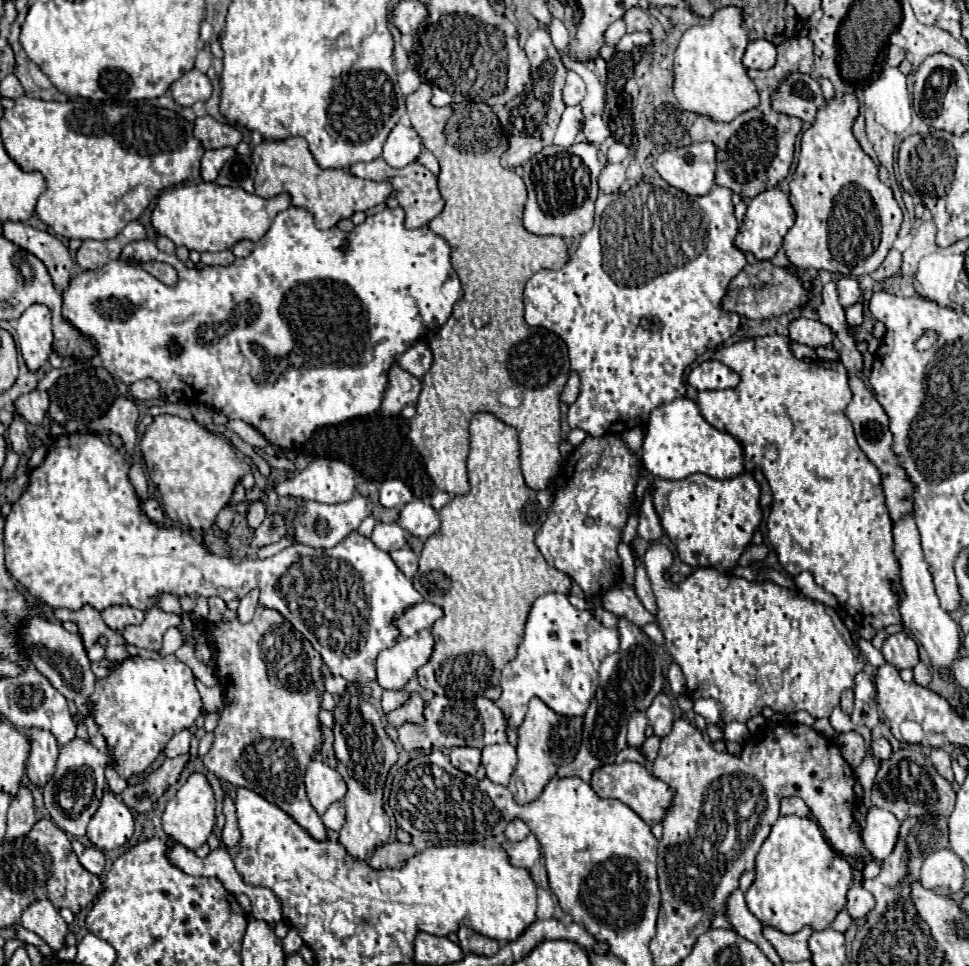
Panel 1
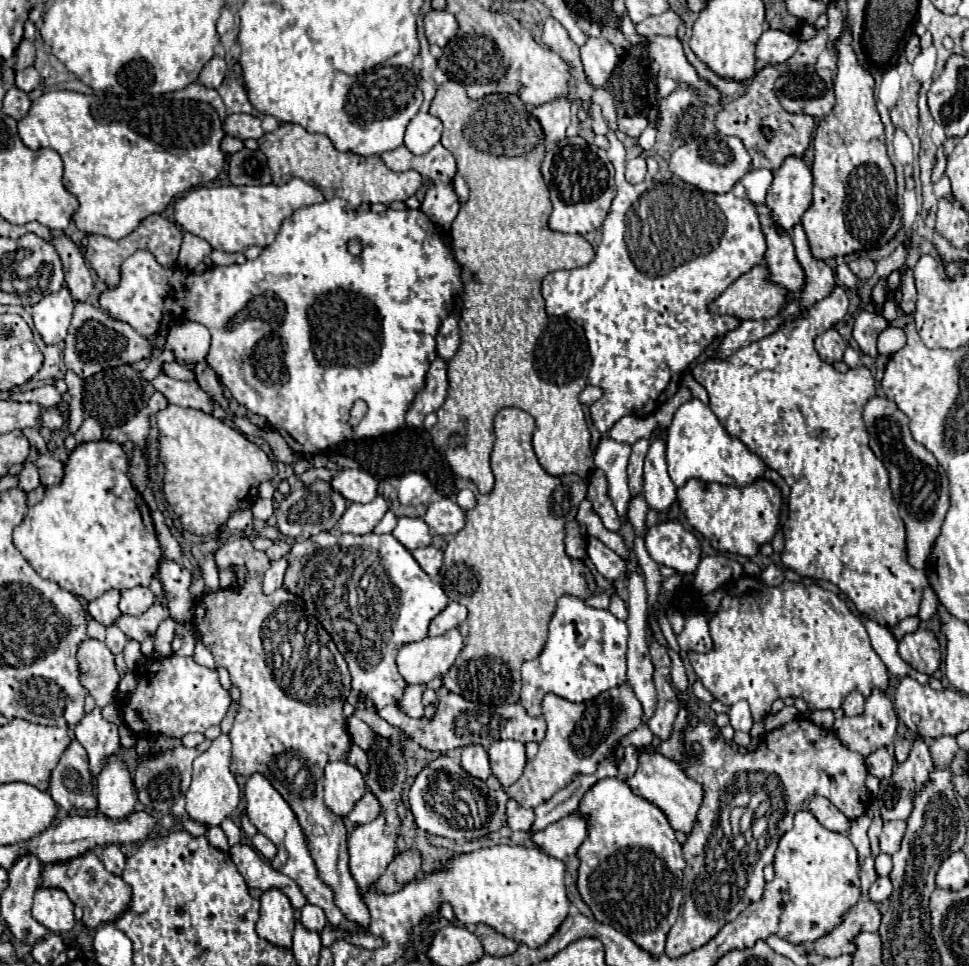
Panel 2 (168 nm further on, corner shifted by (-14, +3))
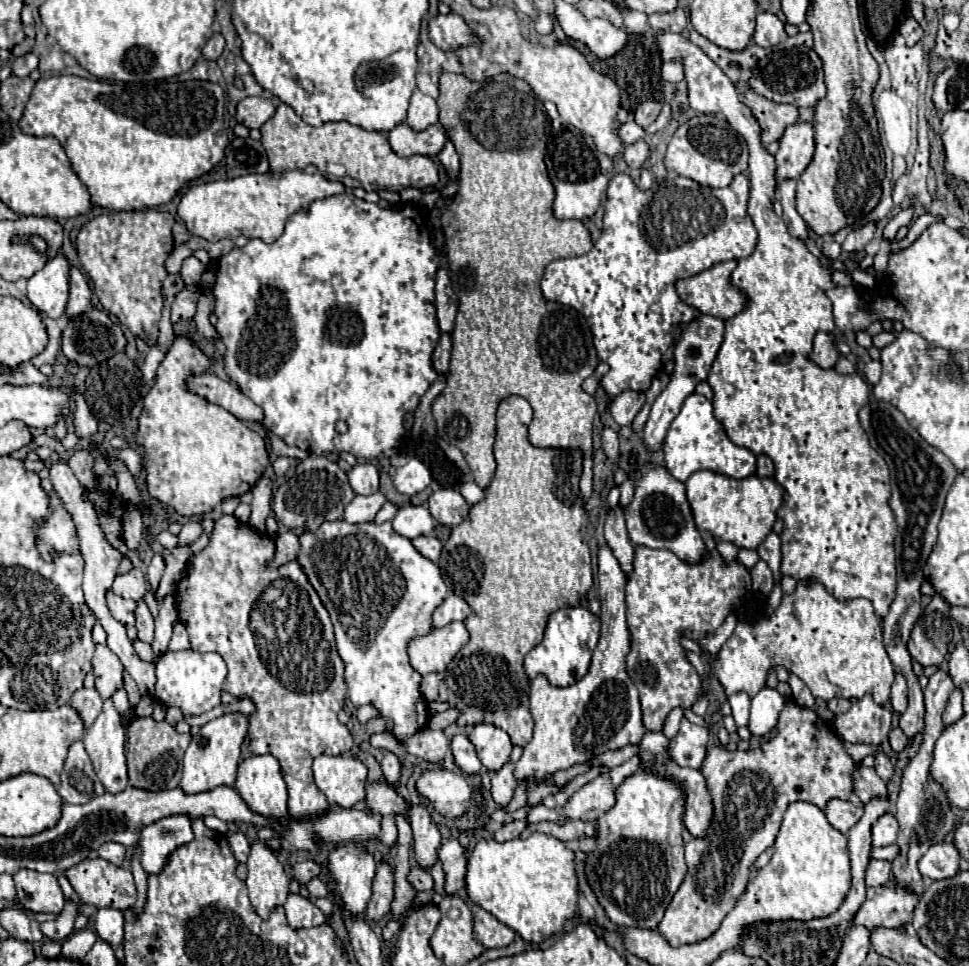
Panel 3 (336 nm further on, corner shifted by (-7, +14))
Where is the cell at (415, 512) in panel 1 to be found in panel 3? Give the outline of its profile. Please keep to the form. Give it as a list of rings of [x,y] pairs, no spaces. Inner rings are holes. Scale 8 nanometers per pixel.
[[[453,488],[437,490],[429,498],[429,512],[431,512],[431,516],[439,524],[445,524],[445,526],[461,524],[467,518],[469,508],[471,506],[465,502],[465,498]]]

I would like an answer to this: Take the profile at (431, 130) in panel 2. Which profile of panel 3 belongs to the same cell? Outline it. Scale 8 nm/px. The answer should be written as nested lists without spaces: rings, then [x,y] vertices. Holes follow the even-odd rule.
[[[415,90],[409,104],[407,124],[413,126],[413,130],[425,130],[435,122],[437,122],[437,102],[431,96],[423,94],[421,90]]]

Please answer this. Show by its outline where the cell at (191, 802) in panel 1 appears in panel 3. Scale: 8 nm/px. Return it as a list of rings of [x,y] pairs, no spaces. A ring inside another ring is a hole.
[[[227,712],[203,724],[201,730],[193,734],[191,744],[185,750],[181,790],[185,790],[187,794],[197,794],[201,790],[213,790],[213,786],[223,784],[231,786],[237,776],[241,746],[247,738],[247,730],[249,730],[249,716],[243,712]]]

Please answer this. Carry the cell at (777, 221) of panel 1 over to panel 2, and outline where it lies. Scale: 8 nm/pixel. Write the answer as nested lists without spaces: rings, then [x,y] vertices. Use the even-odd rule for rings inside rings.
[[[788,157],[774,173],[774,181],[766,195],[772,223],[790,233],[812,205],[812,173],[802,157]]]

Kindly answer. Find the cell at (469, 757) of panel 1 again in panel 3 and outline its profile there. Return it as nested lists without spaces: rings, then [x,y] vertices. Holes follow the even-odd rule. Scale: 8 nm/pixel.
[[[459,734],[451,740],[451,750],[453,750],[455,764],[461,772],[465,772],[465,774],[479,774],[481,772],[481,768],[483,768],[481,760],[477,758],[475,748],[465,734]]]

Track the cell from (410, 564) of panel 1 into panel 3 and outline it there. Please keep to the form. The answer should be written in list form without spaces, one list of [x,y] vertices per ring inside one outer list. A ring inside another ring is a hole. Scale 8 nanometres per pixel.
[[[421,536],[421,538],[415,538],[413,540],[413,546],[429,560],[437,562],[439,560],[439,554],[441,554],[441,548],[443,544],[435,538],[435,536]]]

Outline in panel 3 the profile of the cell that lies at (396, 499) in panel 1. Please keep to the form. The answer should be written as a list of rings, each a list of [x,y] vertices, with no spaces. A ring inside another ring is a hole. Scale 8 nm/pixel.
[[[411,458],[407,464],[397,468],[397,474],[395,474],[393,482],[395,482],[395,488],[401,494],[413,496],[413,494],[425,490],[431,484],[431,472],[421,460]]]

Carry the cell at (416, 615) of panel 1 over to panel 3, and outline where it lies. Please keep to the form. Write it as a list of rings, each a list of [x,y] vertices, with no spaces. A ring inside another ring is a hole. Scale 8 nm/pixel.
[[[449,594],[441,606],[433,612],[433,628],[443,628],[455,620],[465,620],[471,614],[471,606],[455,594]]]

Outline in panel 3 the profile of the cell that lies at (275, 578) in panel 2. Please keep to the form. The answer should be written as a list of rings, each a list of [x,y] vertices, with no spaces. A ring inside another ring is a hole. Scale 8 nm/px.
[[[285,530],[285,532],[277,534],[275,544],[277,544],[277,552],[275,552],[275,558],[271,562],[273,566],[281,566],[281,564],[291,562],[291,560],[297,558],[297,552],[299,552],[299,536],[293,530]]]

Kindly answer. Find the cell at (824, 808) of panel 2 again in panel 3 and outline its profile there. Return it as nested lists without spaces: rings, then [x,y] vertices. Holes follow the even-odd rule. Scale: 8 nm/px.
[[[833,800],[827,804],[825,814],[833,824],[833,828],[847,834],[861,820],[863,806],[853,806],[851,802],[845,802],[845,800]]]

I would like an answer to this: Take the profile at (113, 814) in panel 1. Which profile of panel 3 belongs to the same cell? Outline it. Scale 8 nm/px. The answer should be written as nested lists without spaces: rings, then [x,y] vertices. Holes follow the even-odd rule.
[[[111,698],[103,702],[101,714],[95,718],[95,722],[87,728],[83,736],[83,744],[87,754],[93,760],[93,766],[97,770],[97,776],[103,780],[103,786],[107,792],[117,794],[127,788],[127,764],[125,764],[125,728],[121,724],[121,716],[115,710]]]

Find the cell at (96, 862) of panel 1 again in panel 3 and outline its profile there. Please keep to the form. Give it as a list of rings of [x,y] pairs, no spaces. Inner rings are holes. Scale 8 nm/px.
[[[105,842],[105,846],[101,846],[97,852],[99,852],[101,858],[109,860],[109,862],[115,864],[115,866],[121,866],[123,860],[125,860],[125,856],[127,856],[125,846],[121,846],[121,844],[117,844],[117,842]]]

